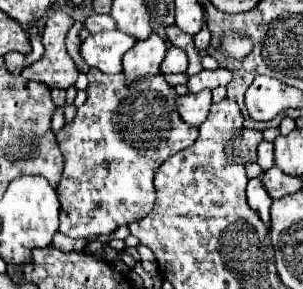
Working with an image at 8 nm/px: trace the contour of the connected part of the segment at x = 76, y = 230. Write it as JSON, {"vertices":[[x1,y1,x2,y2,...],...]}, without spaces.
{"vertices":[[98,69,88,71,88,99,78,107,76,117,66,123,58,133,58,145,64,153,64,175,58,185,60,199,60,233,68,237,100,237,110,235,120,225,130,225,144,219,156,199,154,191,154,173,156,169,174,153,192,145,198,137,198,127,192,127,180,119,176,113,176,91,168,87,168,95,162,97,162,91,154,91,148,81,164,81,164,75,144,77,136,83,128,83,122,73,106,75]]}

